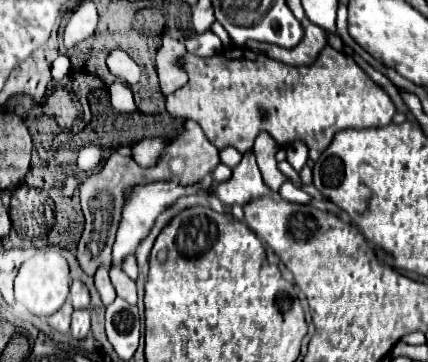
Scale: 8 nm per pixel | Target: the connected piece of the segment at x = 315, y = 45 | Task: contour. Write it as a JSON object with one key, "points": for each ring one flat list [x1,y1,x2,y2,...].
{"points":[[308,18,302,20,304,26,304,38,298,46,286,50,280,46,272,46,272,44,260,44,260,42,252,42,246,44,250,50,264,54,272,60,290,64,290,66,302,66,302,64,312,64,316,60,316,56,320,54,320,50,328,44,326,42,326,32,322,28,316,28,316,24,310,22]]}

